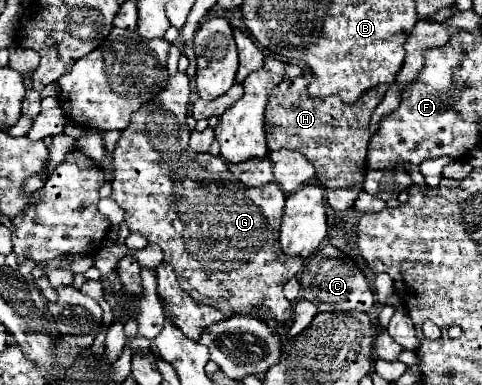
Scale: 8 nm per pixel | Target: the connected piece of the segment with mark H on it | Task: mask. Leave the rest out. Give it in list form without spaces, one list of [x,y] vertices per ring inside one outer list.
[[[300,77],[292,83],[282,83],[276,87],[276,91],[270,95],[270,103],[268,103],[268,133],[266,133],[266,143],[268,147],[274,149],[296,149],[300,151],[304,157],[308,157],[314,167],[316,167],[316,177],[322,183],[322,187],[326,187],[326,201],[334,211],[346,211],[354,205],[356,197],[360,195],[360,191],[364,189],[364,175],[366,175],[366,147],[370,141],[370,115],[374,111],[374,107],[382,101],[388,85],[378,85],[372,87],[370,91],[366,91],[356,103],[346,105],[342,103],[336,95],[330,97],[310,97],[308,95],[308,79]]]

